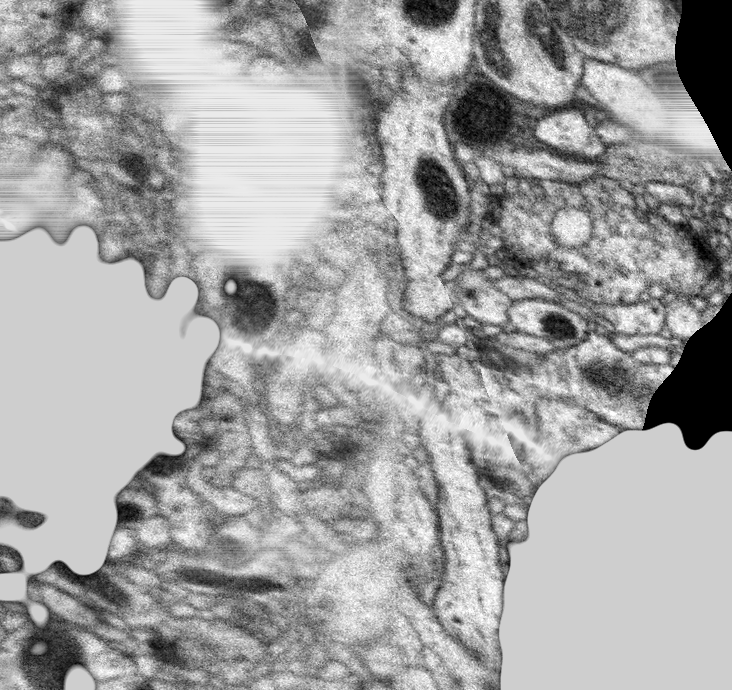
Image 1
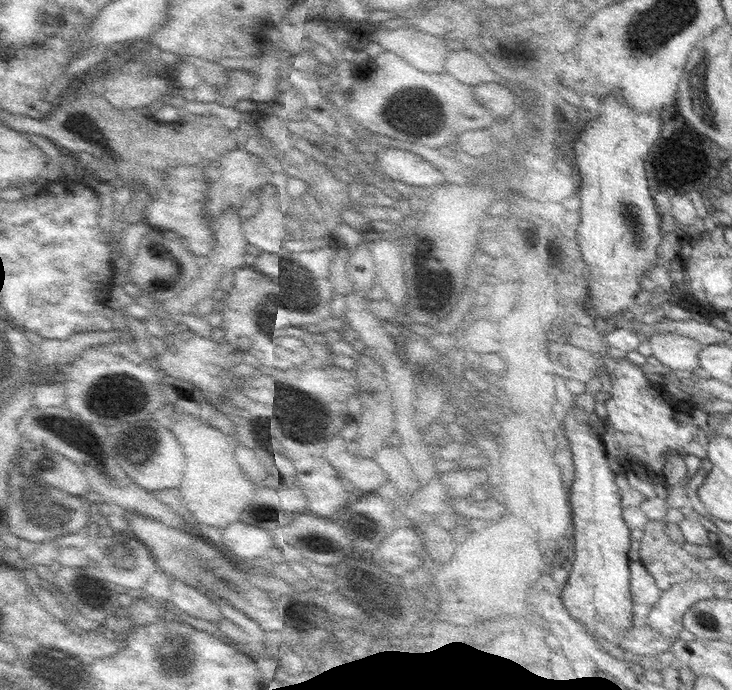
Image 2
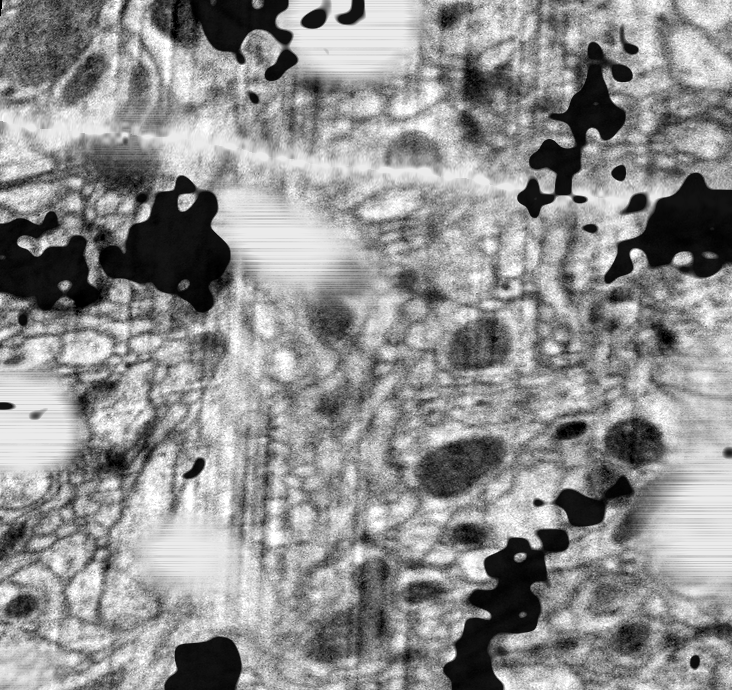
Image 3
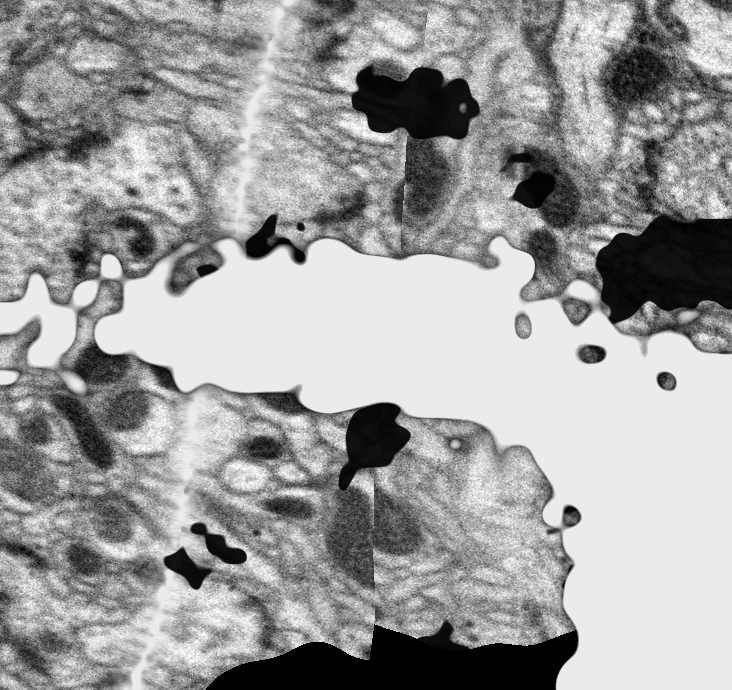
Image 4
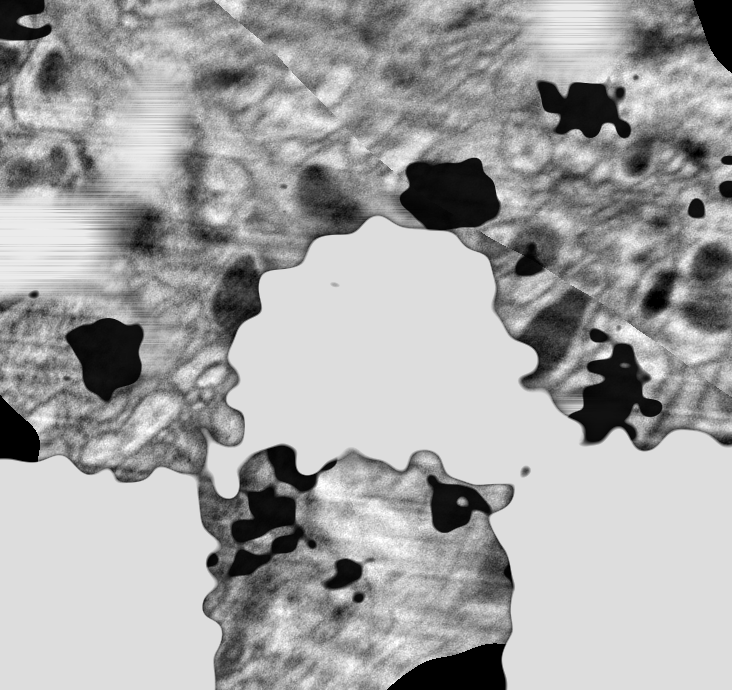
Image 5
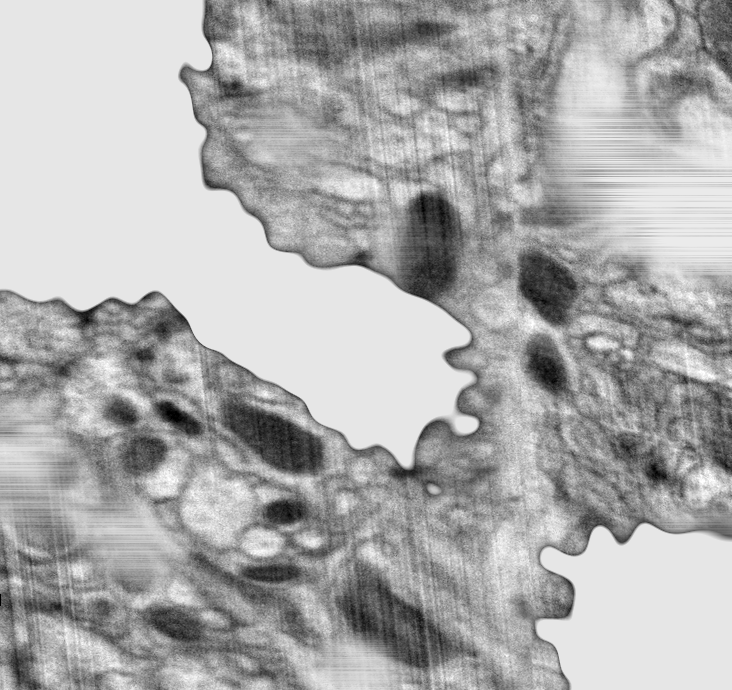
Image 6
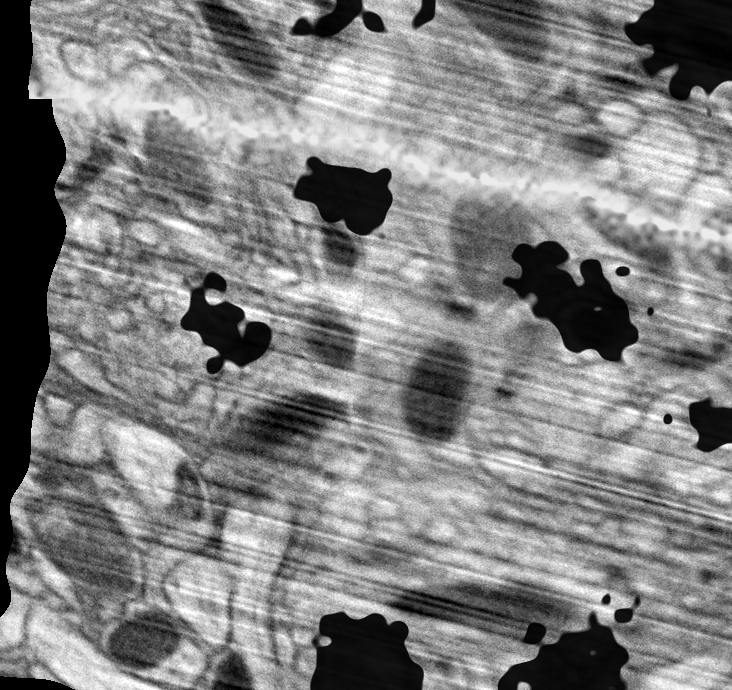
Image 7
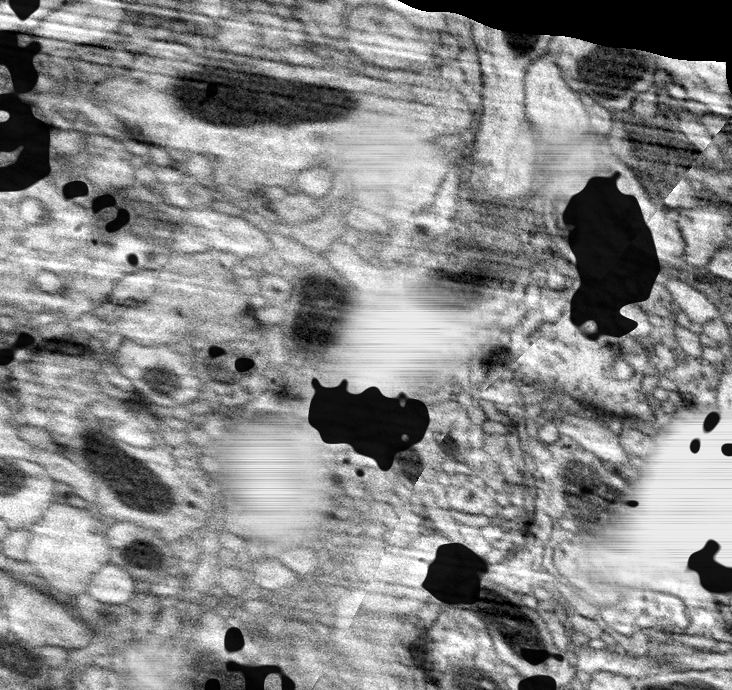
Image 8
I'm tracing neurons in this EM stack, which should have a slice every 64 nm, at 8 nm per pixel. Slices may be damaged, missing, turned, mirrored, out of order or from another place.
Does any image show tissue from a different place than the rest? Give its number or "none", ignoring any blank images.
none

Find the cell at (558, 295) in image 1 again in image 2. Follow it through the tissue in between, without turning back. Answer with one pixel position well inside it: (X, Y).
(707, 334)

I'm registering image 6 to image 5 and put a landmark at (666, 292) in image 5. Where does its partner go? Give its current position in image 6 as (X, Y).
(170, 420)

